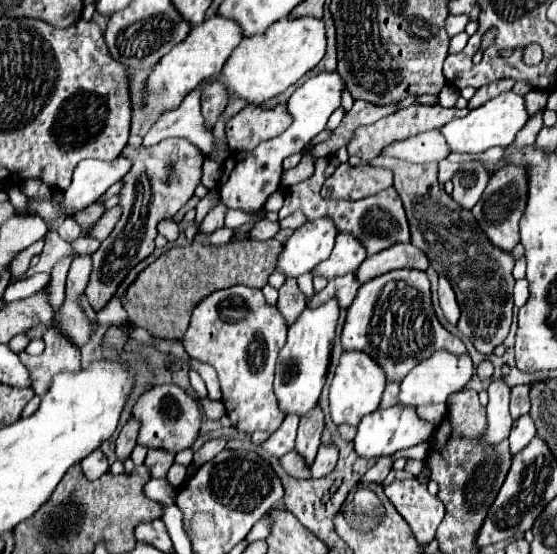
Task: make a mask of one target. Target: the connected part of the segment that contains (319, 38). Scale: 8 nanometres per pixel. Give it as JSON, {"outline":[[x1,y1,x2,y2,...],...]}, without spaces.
{"outline":[[288,17,280,19,280,23,272,23,264,35,252,35,252,39,244,39,228,57,218,79,226,89,244,97,248,103,260,105,294,85,304,73,312,71,322,61,324,53,324,21,316,17]]}

